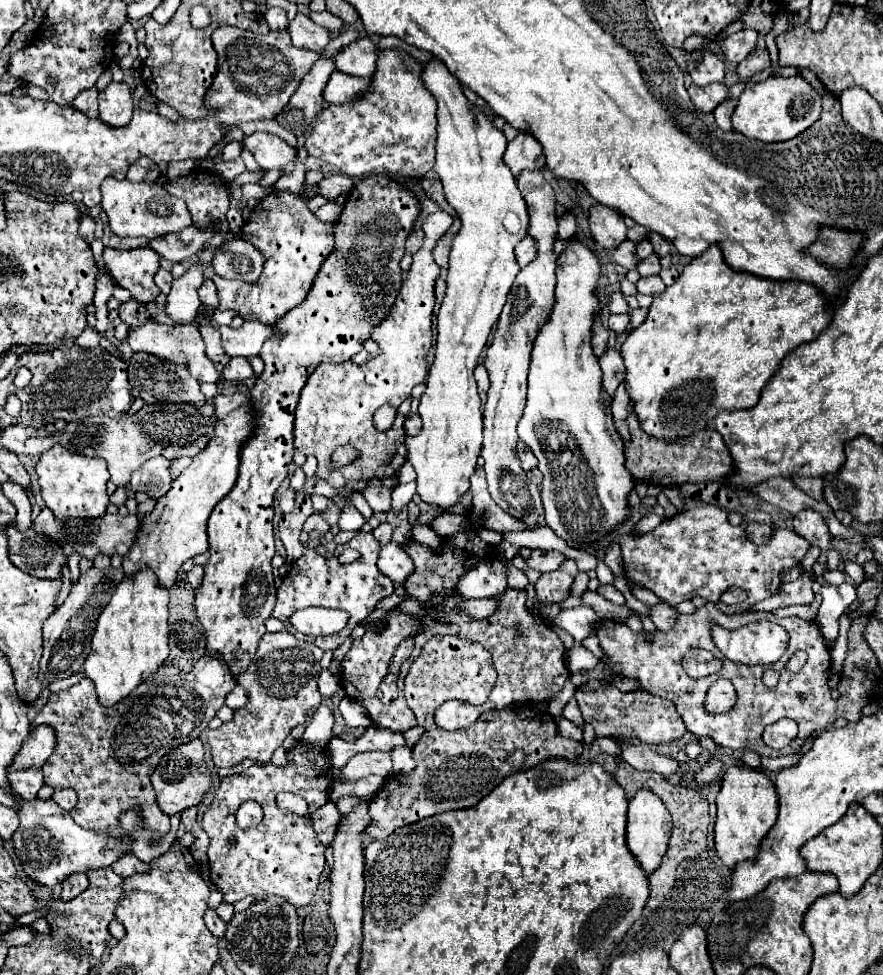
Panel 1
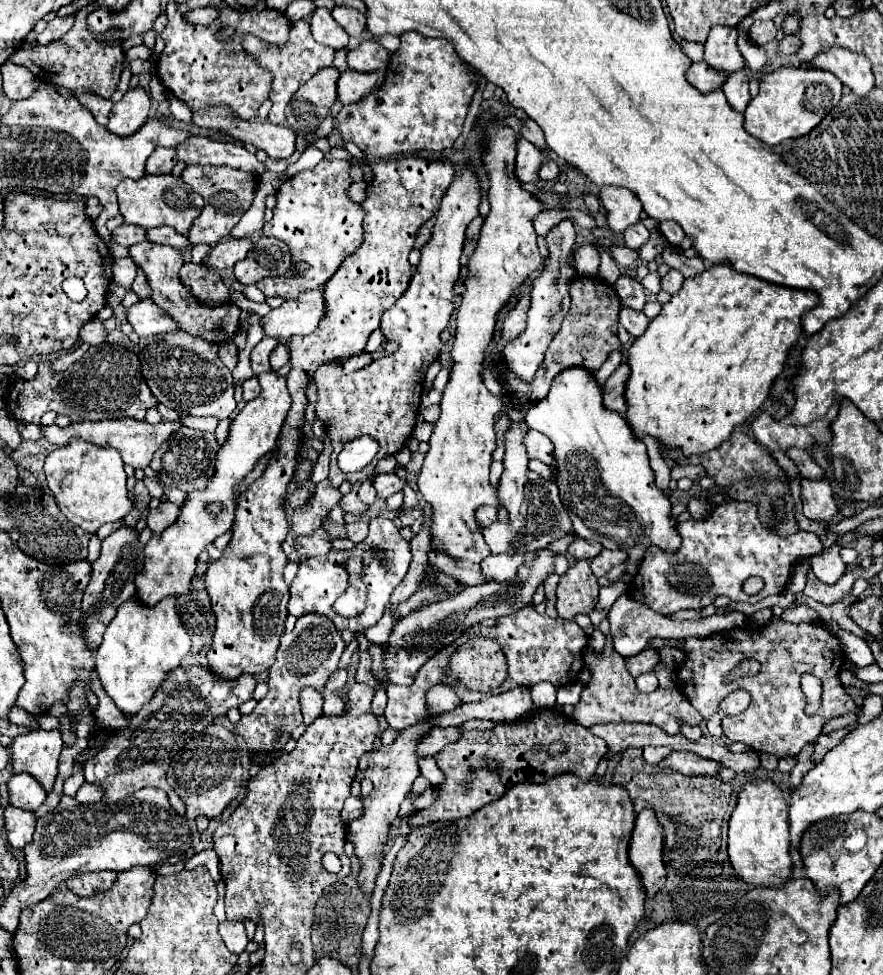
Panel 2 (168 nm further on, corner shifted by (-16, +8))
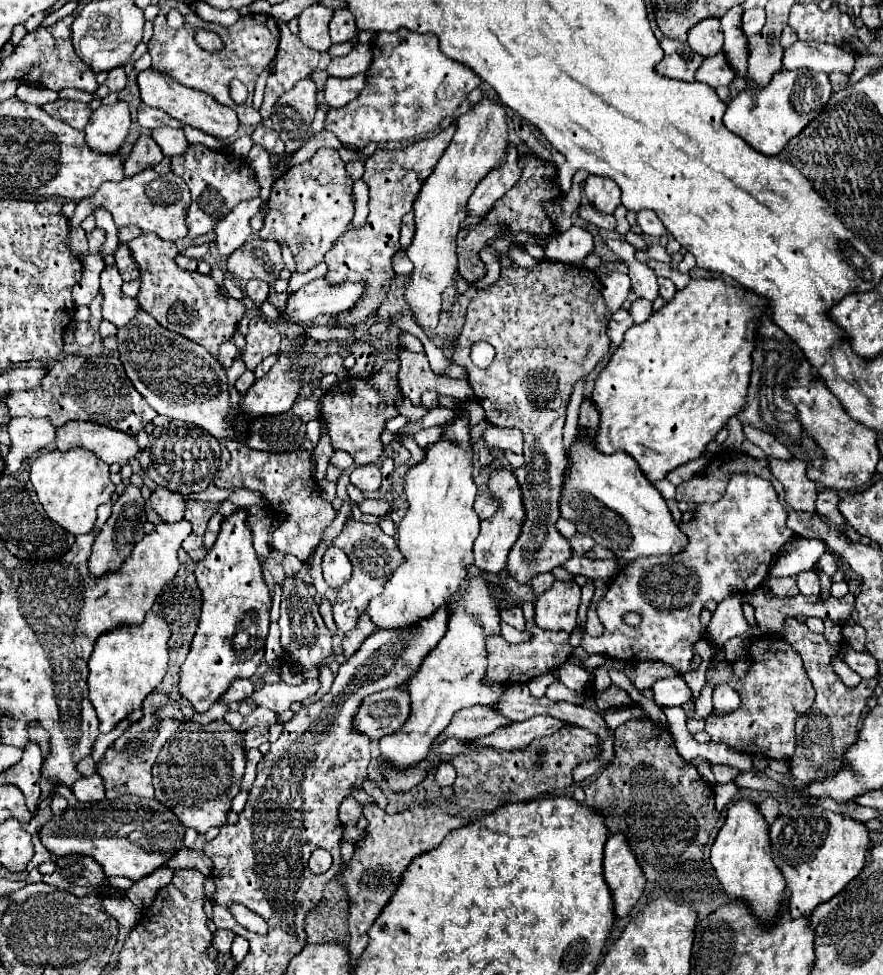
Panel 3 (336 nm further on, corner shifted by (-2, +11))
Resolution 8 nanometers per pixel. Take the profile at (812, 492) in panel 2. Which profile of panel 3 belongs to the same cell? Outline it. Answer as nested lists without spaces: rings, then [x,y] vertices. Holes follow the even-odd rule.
[[[770,458],[770,472],[782,482],[784,492],[786,492],[786,504],[792,510],[802,510],[802,512],[816,512],[816,484],[806,476],[806,464],[802,460],[776,460]]]

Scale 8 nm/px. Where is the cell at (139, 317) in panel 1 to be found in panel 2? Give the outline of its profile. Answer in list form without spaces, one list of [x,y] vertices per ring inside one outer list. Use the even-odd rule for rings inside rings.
[[[138,269],[138,275],[136,275],[134,283],[132,283],[132,291],[134,291],[140,299],[148,299],[150,293],[152,293],[150,287],[148,287],[148,281],[146,281],[146,275],[144,275],[142,269]]]

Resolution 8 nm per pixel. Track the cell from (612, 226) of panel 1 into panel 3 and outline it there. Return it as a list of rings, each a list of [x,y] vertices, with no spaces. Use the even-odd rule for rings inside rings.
[[[588,176],[584,182],[584,194],[588,202],[602,214],[612,214],[620,206],[620,188],[614,180],[604,176]]]

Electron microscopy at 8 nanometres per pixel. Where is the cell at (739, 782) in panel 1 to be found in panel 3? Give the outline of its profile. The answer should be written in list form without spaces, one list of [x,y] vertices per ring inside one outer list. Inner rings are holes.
[[[740,798],[728,806],[726,822],[712,844],[710,856],[716,878],[720,880],[724,892],[732,898],[746,900],[750,904],[750,910],[762,922],[772,922],[778,916],[786,890],[784,876],[772,860],[772,844],[768,830],[770,826],[760,814],[758,804],[750,798]]]

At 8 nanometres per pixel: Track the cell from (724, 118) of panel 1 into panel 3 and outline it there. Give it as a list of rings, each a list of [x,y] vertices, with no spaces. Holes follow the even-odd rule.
[[[720,52],[718,56],[712,56],[712,58],[704,60],[702,68],[698,68],[698,72],[696,72],[696,80],[704,82],[712,88],[730,86],[732,80],[734,80],[734,72],[730,70],[726,56]]]

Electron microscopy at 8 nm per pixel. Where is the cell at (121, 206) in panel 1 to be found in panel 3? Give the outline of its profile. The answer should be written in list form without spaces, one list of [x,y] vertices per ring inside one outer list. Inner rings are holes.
[[[154,170],[138,172],[132,178],[124,178],[122,182],[104,182],[98,192],[92,196],[92,200],[80,200],[76,212],[69,219],[70,226],[80,226],[82,221],[92,214],[96,206],[104,206],[110,210],[114,224],[120,226],[138,226],[144,232],[154,232],[162,240],[178,240],[188,234],[188,228],[184,224],[188,206],[190,206],[190,188],[184,180],[180,180],[176,174],[158,174]]]

